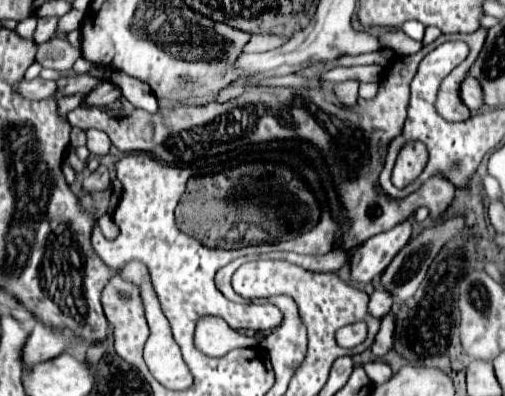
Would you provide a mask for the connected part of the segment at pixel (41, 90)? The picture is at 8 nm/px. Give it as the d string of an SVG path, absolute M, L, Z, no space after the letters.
M39 76L33 78L33 80L23 78L21 80L21 86L17 86L17 90L21 90L21 96L23 98L43 100L43 98L49 98L49 96L55 96L57 94L57 84L55 82L49 82L49 80L43 80Z

